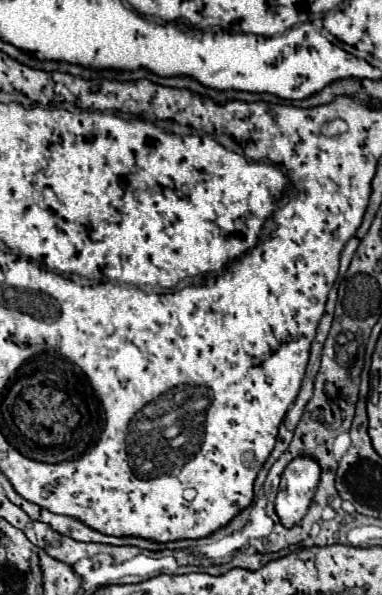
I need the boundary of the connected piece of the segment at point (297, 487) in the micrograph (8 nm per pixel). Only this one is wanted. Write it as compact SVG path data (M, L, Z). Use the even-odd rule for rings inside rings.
M308 454L294 458L284 474L276 494L276 514L284 526L294 526L306 514L320 482L320 464Z

